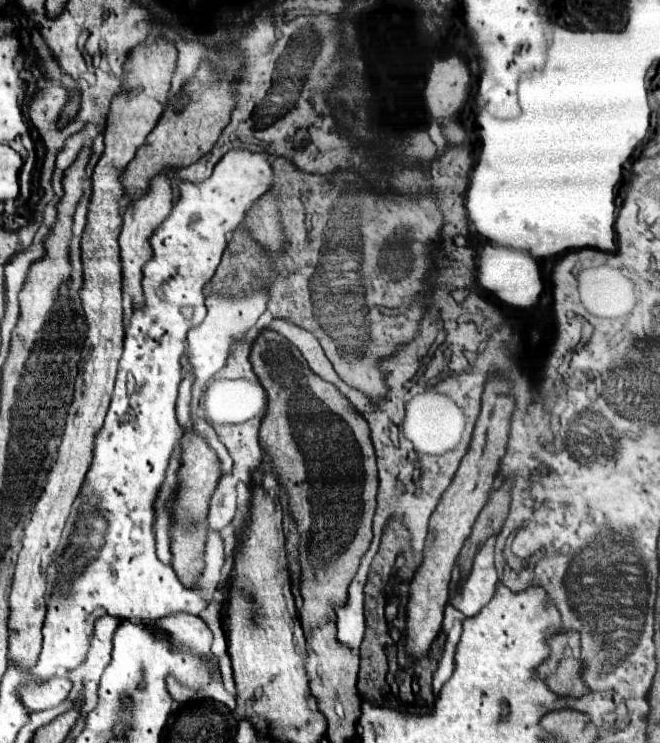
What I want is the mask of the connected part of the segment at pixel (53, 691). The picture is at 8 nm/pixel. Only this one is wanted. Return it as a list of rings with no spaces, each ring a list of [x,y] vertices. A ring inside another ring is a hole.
[[[54,676],[52,680],[44,684],[28,682],[20,686],[20,698],[24,700],[24,706],[32,712],[36,710],[48,710],[58,706],[66,700],[66,696],[72,690],[72,682],[66,676]]]

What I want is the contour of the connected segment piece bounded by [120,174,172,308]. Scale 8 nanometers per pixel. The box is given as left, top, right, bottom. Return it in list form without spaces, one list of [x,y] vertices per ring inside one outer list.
[[[160,174],[152,180],[152,188],[146,196],[142,196],[136,202],[128,202],[124,208],[122,218],[122,232],[120,232],[120,260],[122,260],[122,292],[128,294],[134,308],[144,308],[144,290],[142,290],[142,266],[152,260],[152,246],[150,238],[152,232],[156,232],[162,222],[168,218],[168,212],[172,212],[172,188],[166,174]]]

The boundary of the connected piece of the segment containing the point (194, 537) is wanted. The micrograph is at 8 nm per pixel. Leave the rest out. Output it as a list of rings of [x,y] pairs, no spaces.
[[[192,436],[190,444],[184,446],[182,452],[182,468],[180,468],[180,488],[178,488],[178,498],[174,502],[174,514],[176,514],[176,526],[172,534],[172,552],[174,560],[172,566],[178,572],[180,580],[186,586],[194,586],[204,564],[202,564],[202,546],[206,540],[206,514],[208,514],[208,500],[220,480],[220,464],[216,460],[216,454],[204,444],[204,440],[196,440]]]

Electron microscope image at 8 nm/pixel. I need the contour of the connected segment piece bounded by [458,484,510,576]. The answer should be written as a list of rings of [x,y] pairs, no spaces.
[[[508,484],[500,486],[498,490],[492,492],[492,498],[490,502],[482,508],[478,520],[474,522],[474,528],[472,528],[472,534],[468,536],[462,552],[460,552],[460,558],[458,558],[458,572],[460,576],[466,576],[474,564],[474,556],[476,552],[484,546],[484,542],[490,538],[490,536],[496,536],[506,520],[506,514],[508,514],[508,508],[510,508],[510,496],[508,496]]]

